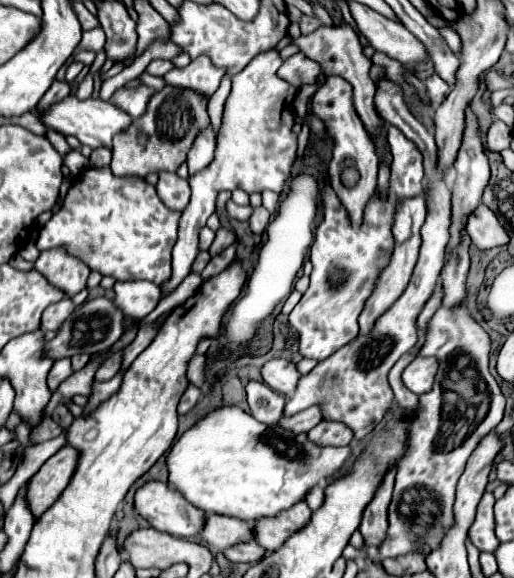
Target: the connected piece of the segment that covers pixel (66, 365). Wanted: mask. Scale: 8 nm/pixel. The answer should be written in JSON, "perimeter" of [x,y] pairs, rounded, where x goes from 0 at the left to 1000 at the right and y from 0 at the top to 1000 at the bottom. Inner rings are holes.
{"perimeter":[[[136,619],[111,623],[93,645],[91,661],[95,661],[95,673],[101,678],[107,676],[115,664],[119,664],[126,654],[134,654],[138,647],[142,647],[142,637],[138,637]]]}

